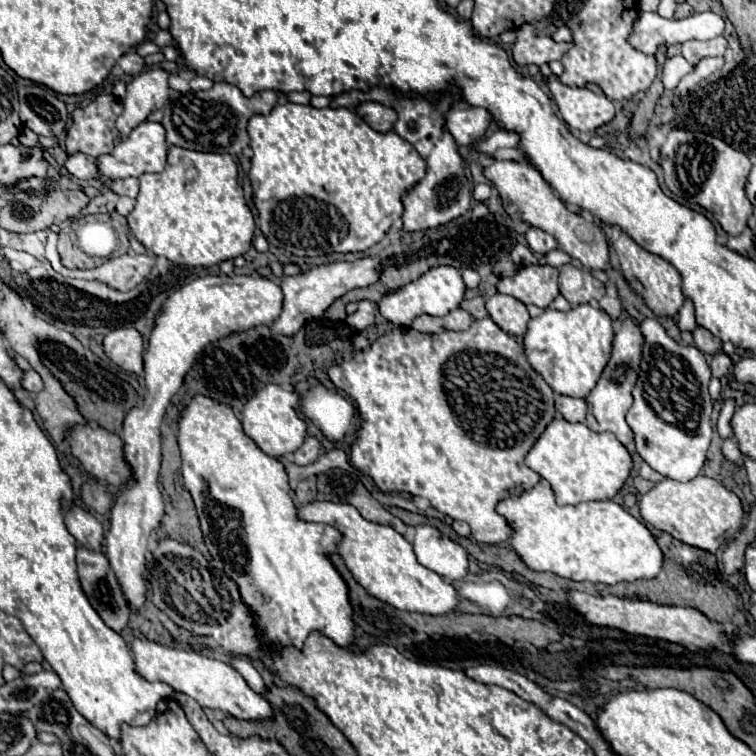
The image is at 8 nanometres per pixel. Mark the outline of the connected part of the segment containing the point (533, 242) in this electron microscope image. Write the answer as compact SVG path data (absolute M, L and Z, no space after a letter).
M528 227L526 241L528 241L528 247L532 251L540 253L540 255L544 255L544 253L548 253L548 251L552 251L552 249L558 247L556 239L550 233L546 233L546 231L538 229L538 227Z

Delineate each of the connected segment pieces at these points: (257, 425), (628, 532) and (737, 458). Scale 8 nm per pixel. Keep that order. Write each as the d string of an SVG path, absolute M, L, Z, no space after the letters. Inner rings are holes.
M270 383L262 387L242 411L242 427L248 437L270 457L282 457L294 453L306 437L306 421L300 417L300 397L296 391L284 391Z
M546 479L518 497L500 501L498 513L514 527L512 549L534 571L550 571L572 581L616 585L620 581L652 579L664 563L656 537L622 505L616 501L558 505Z
M734 437L724 439L722 453L724 453L724 457L726 457L728 461L732 461L732 463L742 463L742 453L740 453L738 443L736 443L736 439L734 439Z

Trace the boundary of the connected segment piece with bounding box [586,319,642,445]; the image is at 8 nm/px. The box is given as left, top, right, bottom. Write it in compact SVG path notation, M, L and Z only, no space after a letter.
M624 319L620 321L620 327L616 329L616 337L614 337L614 349L612 349L612 359L608 361L604 373L600 375L598 385L588 393L586 403L588 403L588 415L586 415L586 425L596 431L596 433L604 433L610 431L616 435L616 439L622 445L632 443L634 433L628 427L624 415L632 405L632 387L638 379L638 371L640 371L640 359L642 359L642 333L638 329L636 323Z

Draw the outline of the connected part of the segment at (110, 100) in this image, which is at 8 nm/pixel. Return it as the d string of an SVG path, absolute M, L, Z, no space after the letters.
M100 93L90 105L74 109L72 125L66 131L66 151L82 151L92 157L112 151L118 141L114 121L118 119L120 111L122 101L108 93Z

